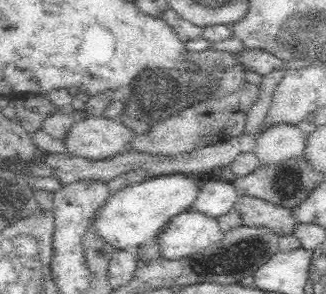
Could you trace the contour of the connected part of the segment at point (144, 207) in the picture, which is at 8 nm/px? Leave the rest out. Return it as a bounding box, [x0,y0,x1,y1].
[97,174,205,249]

